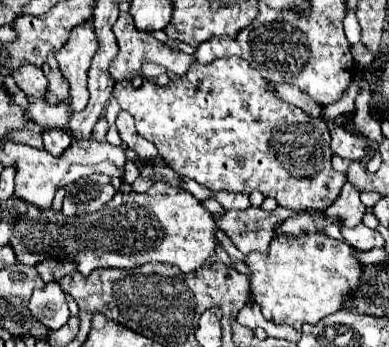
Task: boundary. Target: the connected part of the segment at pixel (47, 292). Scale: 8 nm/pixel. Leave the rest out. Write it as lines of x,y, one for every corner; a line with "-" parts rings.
48,283
46,287
34,291
28,301
28,311
34,315
34,319
46,323
50,329
60,329
70,317
66,295
58,283

